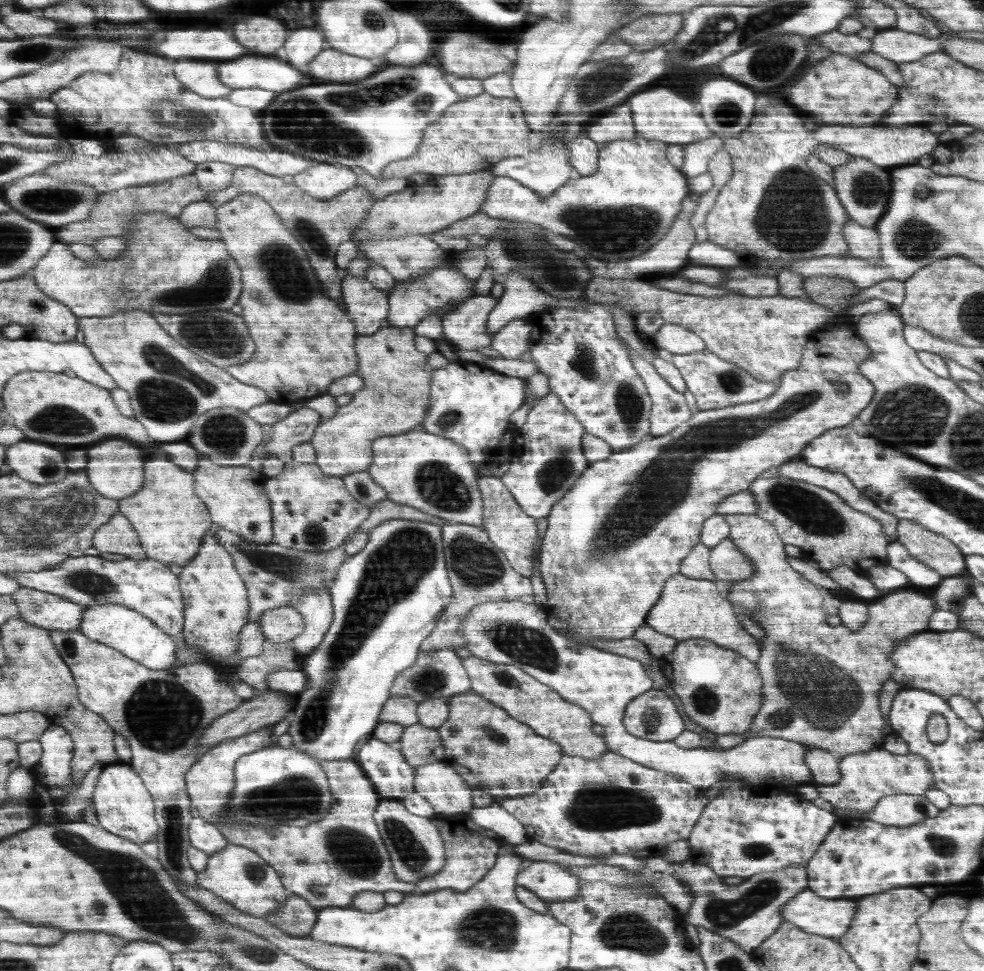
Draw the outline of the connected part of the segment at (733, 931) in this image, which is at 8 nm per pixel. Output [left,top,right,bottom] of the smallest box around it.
[642,855,809,955]

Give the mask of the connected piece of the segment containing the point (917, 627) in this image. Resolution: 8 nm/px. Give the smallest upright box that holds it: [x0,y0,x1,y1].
[715,514,938,759]

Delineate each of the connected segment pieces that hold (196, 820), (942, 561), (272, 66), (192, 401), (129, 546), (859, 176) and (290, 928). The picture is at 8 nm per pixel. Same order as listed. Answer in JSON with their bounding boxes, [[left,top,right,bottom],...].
[[190,814,230,855],[897,519,966,577],[220,56,300,92],[80,310,270,442],[94,513,149,561],[833,155,893,228],[263,895,319,937]]

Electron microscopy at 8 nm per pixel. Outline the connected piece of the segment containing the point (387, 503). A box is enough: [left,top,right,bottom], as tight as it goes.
[360,499,447,532]

